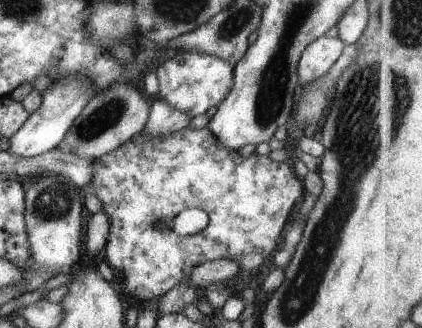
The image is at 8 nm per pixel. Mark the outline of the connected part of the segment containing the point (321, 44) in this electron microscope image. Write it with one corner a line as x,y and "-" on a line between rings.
319,36
308,43
296,65
298,84
304,86
322,76
341,55
344,47
345,44
337,37

